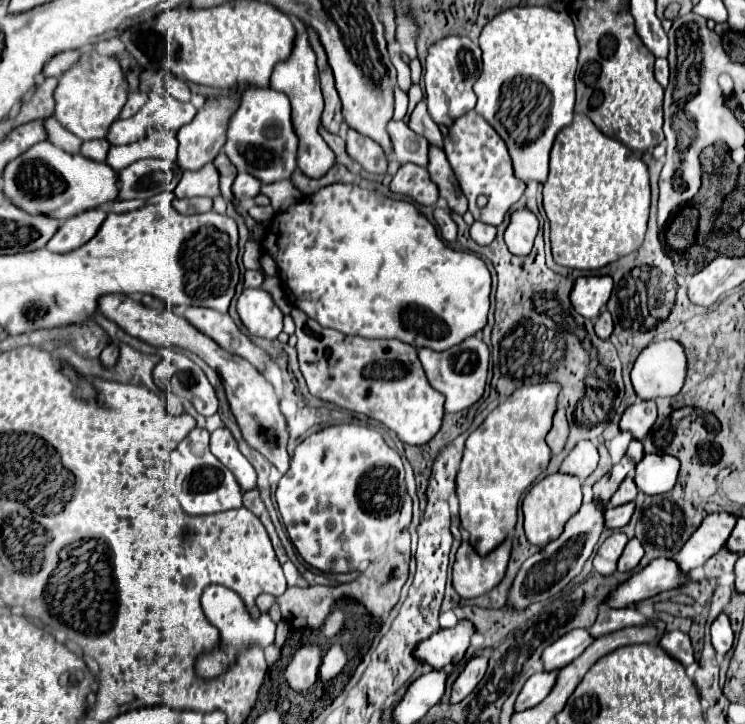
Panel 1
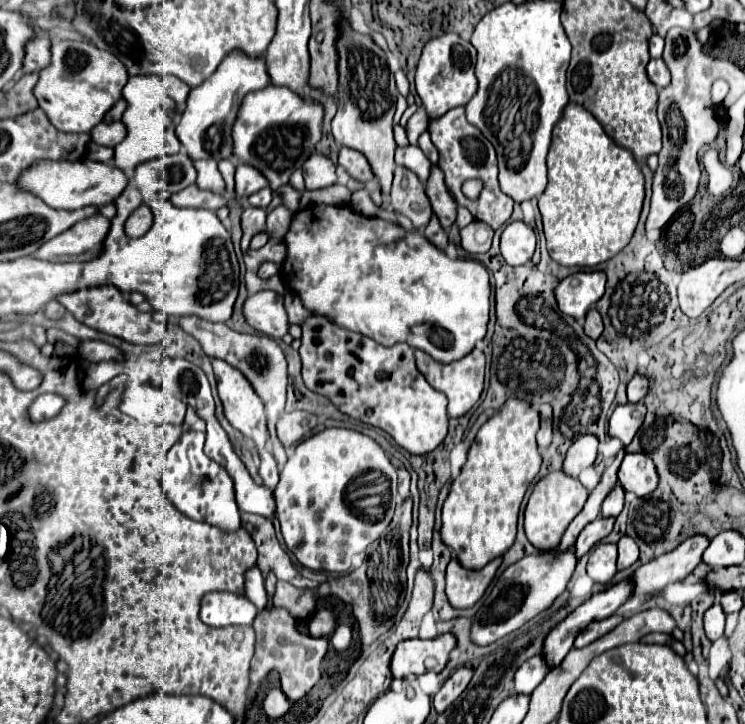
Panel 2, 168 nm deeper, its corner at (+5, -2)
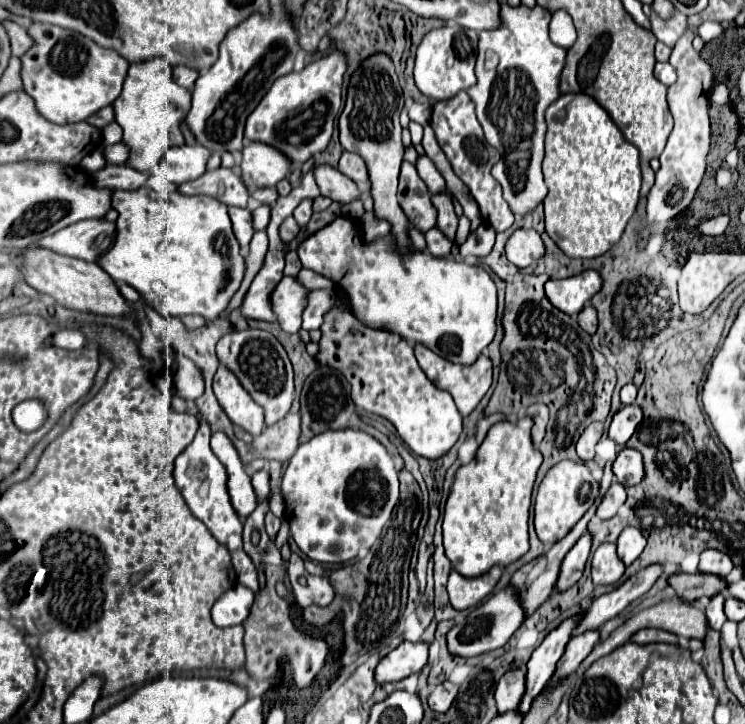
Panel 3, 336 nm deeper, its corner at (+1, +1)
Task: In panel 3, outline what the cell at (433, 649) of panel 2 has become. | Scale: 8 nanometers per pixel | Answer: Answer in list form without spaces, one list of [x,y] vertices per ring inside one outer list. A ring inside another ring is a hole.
[[[403,641],[397,649],[387,653],[381,663],[375,669],[375,681],[379,685],[391,683],[391,681],[401,681],[409,677],[411,673],[419,673],[429,659],[429,645],[419,641]]]

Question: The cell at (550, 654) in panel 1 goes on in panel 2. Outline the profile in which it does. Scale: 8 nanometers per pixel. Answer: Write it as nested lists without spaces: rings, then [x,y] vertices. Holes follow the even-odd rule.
[[[535,656],[531,660],[527,660],[523,666],[519,666],[519,670],[513,676],[513,694],[531,694],[535,690],[535,686],[541,684],[541,680],[547,676],[549,668],[543,662],[543,656]]]

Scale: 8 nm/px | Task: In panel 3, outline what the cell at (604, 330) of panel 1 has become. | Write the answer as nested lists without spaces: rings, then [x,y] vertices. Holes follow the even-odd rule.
[[[587,303],[587,305],[583,307],[583,311],[579,313],[579,325],[581,325],[589,335],[593,335],[593,333],[597,331],[597,311],[595,311],[595,307],[591,307],[591,303]]]

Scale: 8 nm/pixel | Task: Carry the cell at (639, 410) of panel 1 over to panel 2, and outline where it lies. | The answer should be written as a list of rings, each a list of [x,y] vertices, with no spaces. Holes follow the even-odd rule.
[[[643,402],[617,406],[611,414],[611,420],[609,420],[609,434],[619,438],[623,442],[623,446],[627,446],[633,440],[633,436],[637,434],[643,420],[645,420]]]

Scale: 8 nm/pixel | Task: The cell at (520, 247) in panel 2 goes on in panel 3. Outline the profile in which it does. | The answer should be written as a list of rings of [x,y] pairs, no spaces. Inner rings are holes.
[[[517,229],[509,237],[505,251],[507,251],[507,259],[519,269],[523,269],[533,265],[545,253],[545,247],[535,229]]]

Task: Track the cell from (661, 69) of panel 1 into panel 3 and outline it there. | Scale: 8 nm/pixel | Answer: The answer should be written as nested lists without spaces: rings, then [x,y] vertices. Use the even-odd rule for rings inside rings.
[[[655,63],[655,77],[663,83],[663,85],[673,85],[677,79],[677,73],[673,69],[671,63]]]

